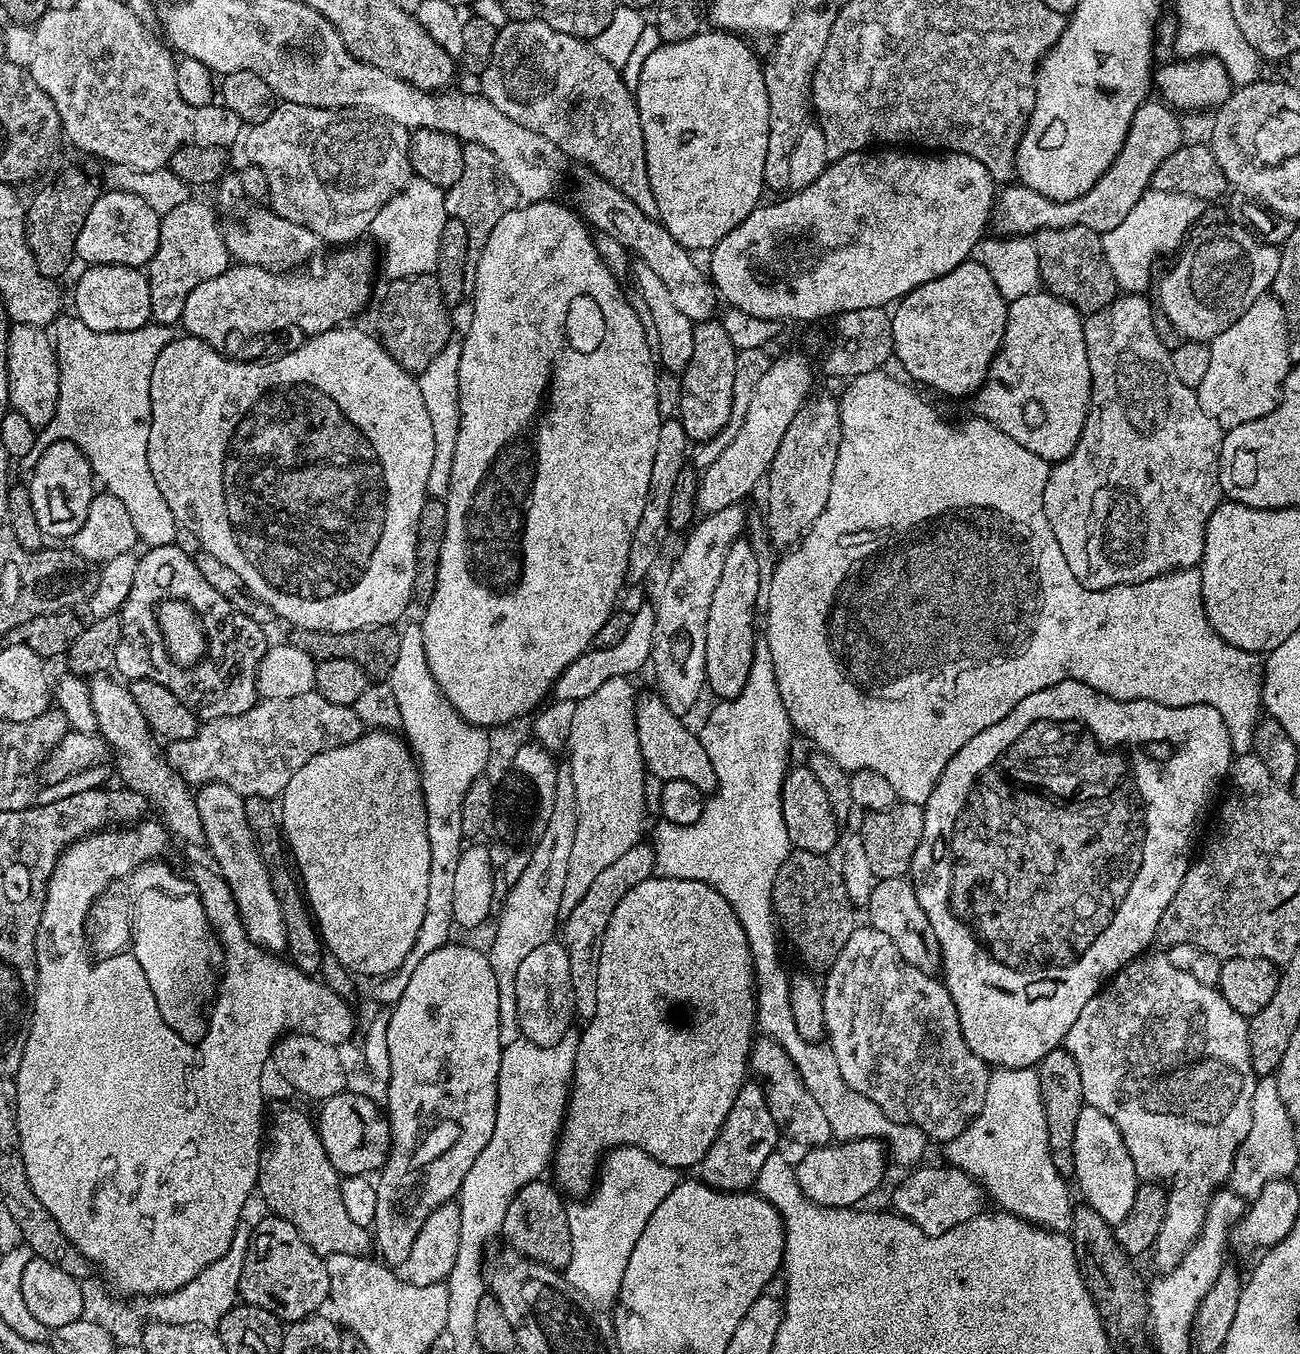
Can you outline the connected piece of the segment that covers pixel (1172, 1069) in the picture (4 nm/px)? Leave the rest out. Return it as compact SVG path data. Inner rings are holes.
M1149 950L1136 957L1135 960L1131 960L1127 966L1120 969L1111 980L1105 983L1104 987L1096 993L1094 998L1090 998L1090 1002L1086 1002L1085 1008L1082 1009L1082 1014L1078 1014L1077 1020L1074 1022L1074 1026L1070 1026L1070 1030L1066 1034L1063 1047L1067 1048L1068 1052L1074 1058L1074 1062L1078 1062L1078 1074L1082 1074L1082 1094L1084 1095L1084 1103L1087 1107L1094 1110L1102 1110L1102 1114L1106 1114L1106 1118L1110 1118L1114 1122L1114 1126L1118 1126L1118 1130L1122 1134L1122 1142L1126 1146L1126 1150L1130 1150L1130 1158L1134 1158L1134 1170L1137 1177L1141 1181L1150 1184L1162 1184L1164 1185L1168 1194L1168 1205L1166 1206L1166 1218L1162 1222L1162 1230L1158 1230L1158 1238L1156 1239L1154 1247L1151 1249L1150 1257L1154 1263L1160 1267L1160 1270L1171 1270L1177 1268L1182 1262L1182 1258L1192 1248L1192 1243L1200 1236L1200 1231L1204 1229L1204 1219L1208 1216L1208 1207L1212 1201L1213 1196L1217 1195L1221 1191L1220 1184L1222 1186L1229 1183L1229 1176L1231 1174L1232 1167L1234 1166L1235 1152L1239 1148L1239 1144L1246 1138L1246 1134L1250 1131L1251 1126L1251 1099L1254 1098L1254 1090L1257 1082L1257 1074L1254 1070L1254 1066L1250 1062L1250 1042L1248 1041L1248 1020L1242 1014L1238 1014L1238 1010L1234 1010L1234 1006L1230 1006L1230 1002L1226 1002L1226 998L1222 998L1222 994L1216 989L1210 986L1202 986L1202 982L1198 982L1198 978L1190 978L1190 974L1185 974L1183 970L1177 970L1175 966L1170 963L1170 958L1163 951L1155 952L1155 950Z

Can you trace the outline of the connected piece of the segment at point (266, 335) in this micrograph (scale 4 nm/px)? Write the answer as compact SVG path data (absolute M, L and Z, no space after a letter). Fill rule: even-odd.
M352 242L335 249L333 256L321 255L306 270L273 270L257 264L233 263L222 274L194 286L182 306L179 323L189 336L206 342L230 360L260 362L265 358L292 351L309 336L343 325L368 304L372 296L372 279L378 276L378 252L371 243Z

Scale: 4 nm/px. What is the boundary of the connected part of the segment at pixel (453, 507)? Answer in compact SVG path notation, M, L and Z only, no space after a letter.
M537 200L514 206L502 214L494 230L490 230L482 254L474 262L474 275L470 280L472 321L468 324L468 333L463 333L462 362L458 362L458 442L454 446L454 462L450 465L444 533L440 536L440 553L436 556L436 585L432 588L424 620L419 621L426 662L442 694L463 720L485 730L508 724L527 712L535 713L549 699L562 670L593 647L602 622L606 622L617 607L620 587L626 584L631 538L645 509L662 421L660 400L656 397L658 364L633 302L624 297L615 274L604 265L592 241L593 233L579 211L552 203L556 202Z

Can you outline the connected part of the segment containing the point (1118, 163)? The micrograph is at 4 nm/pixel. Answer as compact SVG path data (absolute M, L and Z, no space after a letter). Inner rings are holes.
M1149 98L1138 106L1134 118L1130 122L1130 130L1126 134L1126 142L1114 158L1110 170L1090 186L1082 198L1067 200L1061 204L1046 198L1025 184L1009 183L999 189L994 205L994 224L1004 234L1035 234L1047 228L1065 228L1066 226L1086 226L1098 233L1114 230L1126 219L1126 214L1142 198L1144 192L1149 191L1154 170L1165 158L1170 158L1174 150L1185 143L1186 136L1180 129L1181 117L1169 105L1156 98Z

